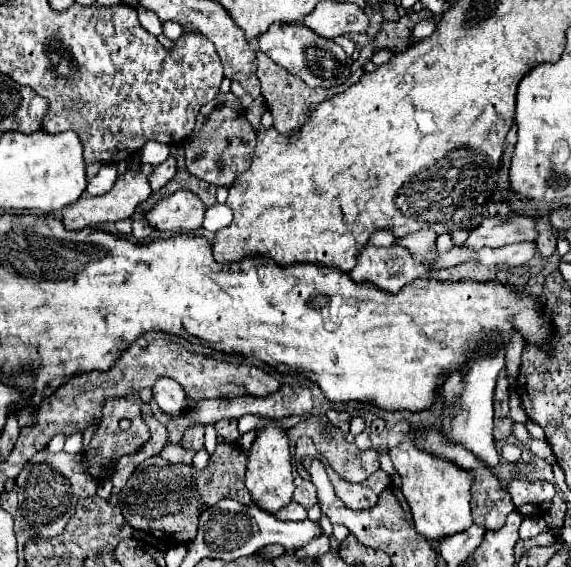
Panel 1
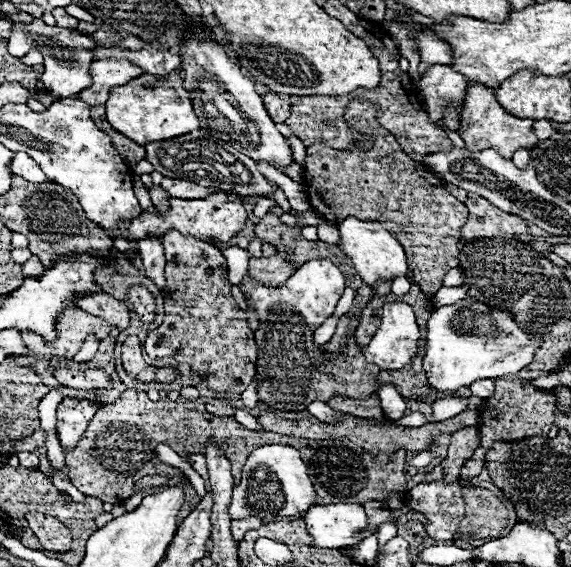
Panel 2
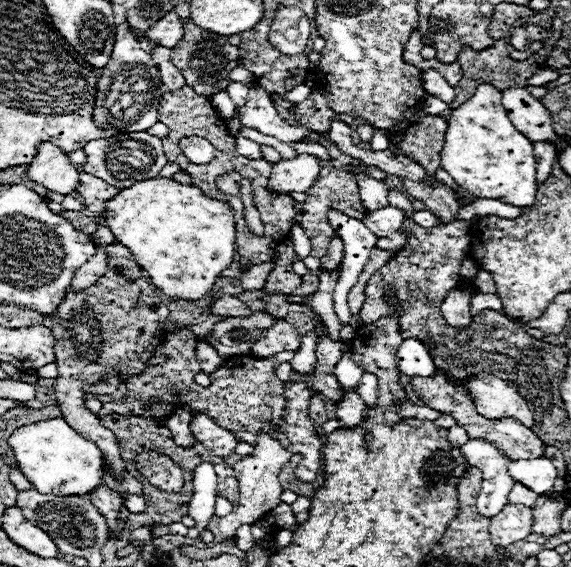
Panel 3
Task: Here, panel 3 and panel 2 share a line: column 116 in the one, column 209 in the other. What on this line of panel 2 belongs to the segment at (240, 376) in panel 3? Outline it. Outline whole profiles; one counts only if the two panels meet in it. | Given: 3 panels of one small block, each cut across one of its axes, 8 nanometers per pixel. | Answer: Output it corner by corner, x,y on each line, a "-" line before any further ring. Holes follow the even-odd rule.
208,400
206,410
214,416
234,416
234,412
236,412
236,408
232,404
228,404
226,400

